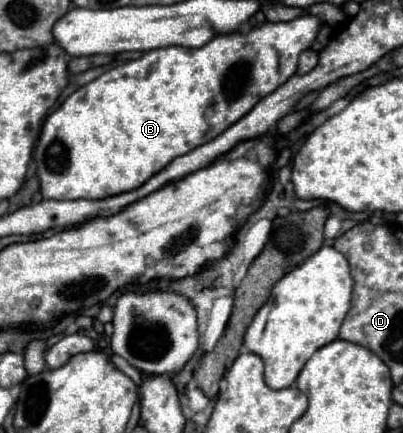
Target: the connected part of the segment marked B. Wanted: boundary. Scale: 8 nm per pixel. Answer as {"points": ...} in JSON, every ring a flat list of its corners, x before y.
{"points":[[300,16,296,20,290,22,266,22,258,28,254,28,248,34,220,34,216,38,212,38,206,46,202,48,184,48,184,46,168,46,168,48,160,48,160,50,150,50,144,53,142,58,132,60,112,68,108,72,104,72,100,78,92,80,90,84,82,86,80,90,76,90,72,96,66,98,66,102,54,110,44,126,42,126,42,134,40,140,36,142,34,148,34,160,36,160,36,172,38,172,38,180,40,180,40,192,46,200,78,200,78,198,86,198,86,200,102,200,102,198,110,198,116,194,124,194,124,192,132,192,136,188,140,188,144,182,148,182,154,174,158,174,160,170,164,170,174,158,184,156,188,152,192,152,194,148,210,142,212,138,216,138,218,134,222,134,226,128,230,128,232,124,236,124,242,116,246,116,264,96,272,94,274,90,278,90,284,82,288,82,290,76,296,74,296,66,298,66,298,56,302,50,308,50,310,44,314,42,316,34,318,34,318,18,316,16]]}

